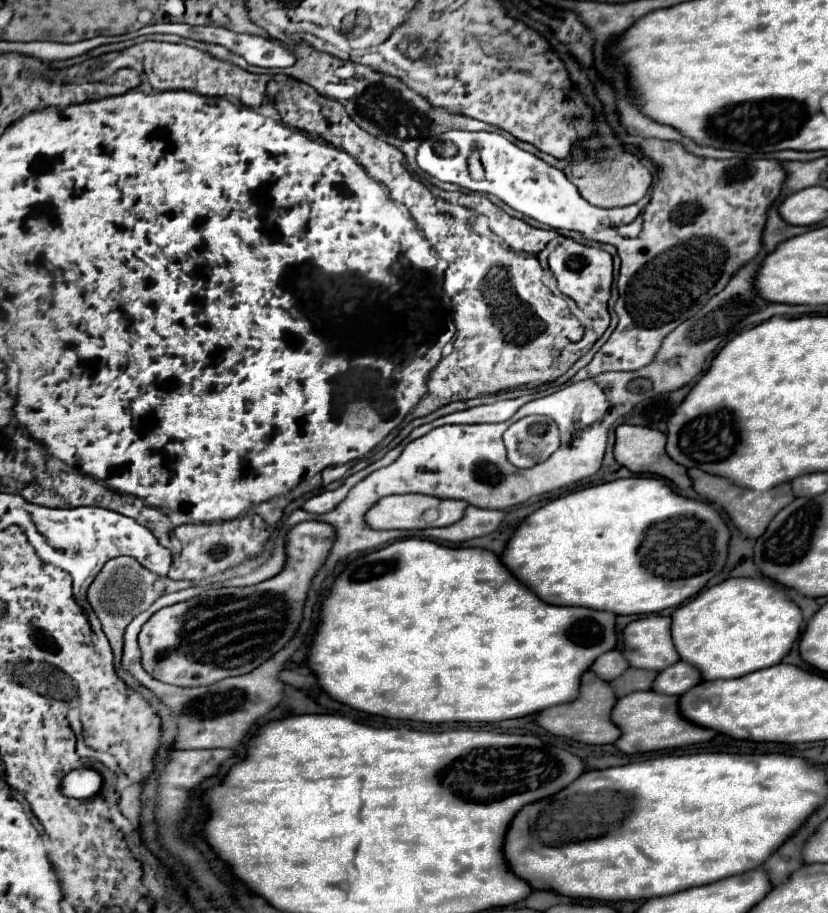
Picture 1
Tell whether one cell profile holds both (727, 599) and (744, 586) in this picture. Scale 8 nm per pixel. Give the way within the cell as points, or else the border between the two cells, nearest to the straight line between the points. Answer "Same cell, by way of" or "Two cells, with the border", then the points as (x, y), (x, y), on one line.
Same cell, by way of (730, 592)

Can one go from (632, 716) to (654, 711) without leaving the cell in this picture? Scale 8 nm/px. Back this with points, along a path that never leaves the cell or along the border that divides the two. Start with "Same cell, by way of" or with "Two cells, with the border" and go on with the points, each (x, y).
Same cell, by way of (643, 712)

